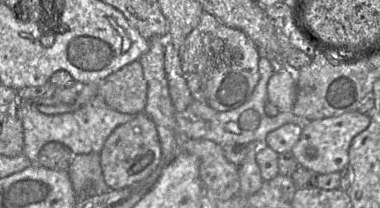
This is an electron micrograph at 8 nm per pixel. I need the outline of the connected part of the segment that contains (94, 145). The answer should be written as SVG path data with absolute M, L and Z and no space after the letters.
M97 96L73 112L56 115L43 114L32 103L20 99L18 111L23 128L22 154L33 164L38 164L39 151L48 142L59 142L66 145L74 156L100 153L109 135L118 126L135 117L133 114L121 113L112 109Z

